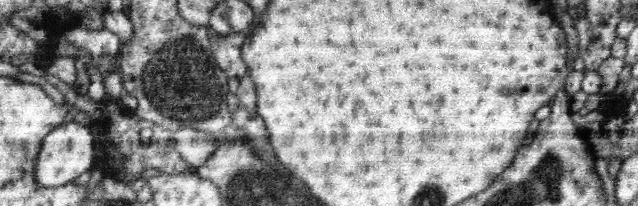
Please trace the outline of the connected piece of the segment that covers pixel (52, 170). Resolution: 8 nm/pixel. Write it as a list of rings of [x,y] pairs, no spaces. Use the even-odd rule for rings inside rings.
[[[70,121],[58,125],[45,136],[36,164],[36,181],[45,188],[63,186],[90,172],[94,167],[95,150],[91,126]]]

